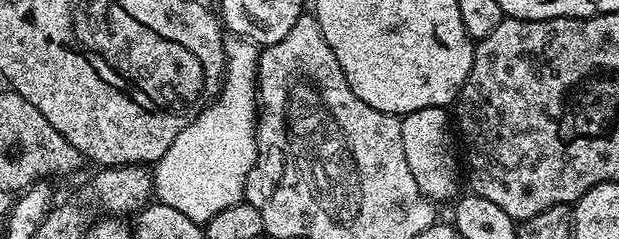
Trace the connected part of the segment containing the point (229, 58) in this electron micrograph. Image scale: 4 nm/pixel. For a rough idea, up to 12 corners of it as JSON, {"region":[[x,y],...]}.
{"region":[[226,36],[217,100],[155,163],[160,204],[207,223],[257,162],[258,46]]}

